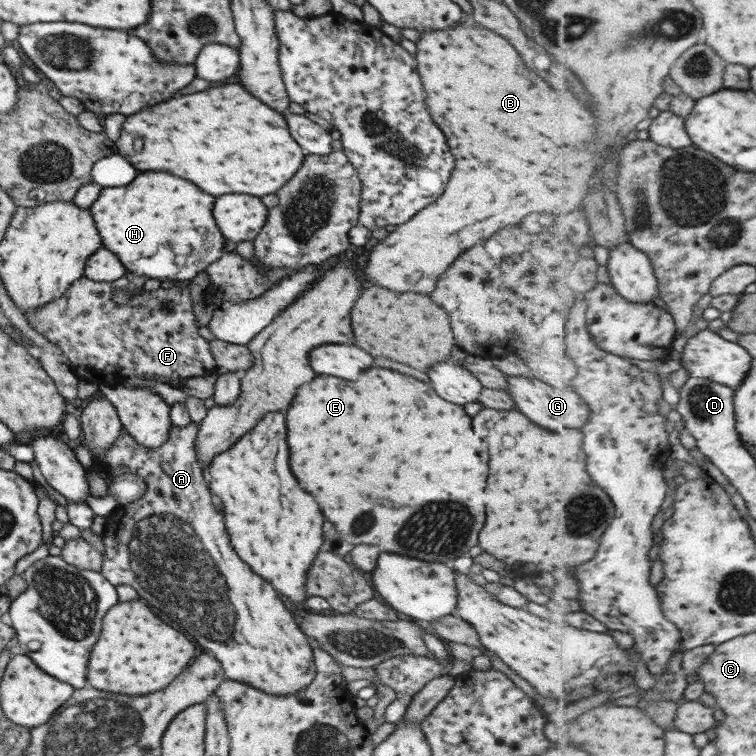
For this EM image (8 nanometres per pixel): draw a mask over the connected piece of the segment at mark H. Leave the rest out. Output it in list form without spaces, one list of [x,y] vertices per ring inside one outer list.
[[[142,172],[130,186],[124,188],[106,188],[100,192],[98,200],[90,206],[96,228],[102,236],[102,244],[114,252],[120,262],[138,276],[162,278],[162,280],[192,280],[198,272],[210,266],[222,256],[224,236],[220,234],[214,218],[212,206],[214,196],[196,188],[196,184],[182,180],[166,172]]]

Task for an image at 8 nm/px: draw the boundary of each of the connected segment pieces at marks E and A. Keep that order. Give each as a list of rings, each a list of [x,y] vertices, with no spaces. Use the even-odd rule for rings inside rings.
[[[370,368],[366,372],[362,372],[362,376],[354,382],[344,382],[344,384],[336,384],[336,378],[328,378],[328,376],[316,376],[310,384],[302,384],[302,388],[298,390],[298,396],[294,398],[294,404],[290,406],[290,410],[286,412],[286,424],[288,424],[288,446],[290,446],[290,466],[294,476],[298,478],[300,486],[306,488],[306,492],[310,492],[324,516],[338,528],[338,532],[344,536],[346,542],[350,544],[370,544],[380,548],[382,552],[396,552],[400,556],[410,556],[410,558],[418,558],[426,562],[451,563],[462,554],[478,544],[478,532],[484,526],[484,496],[486,496],[486,460],[490,460],[490,452],[486,452],[486,436],[478,436],[478,432],[474,432],[474,418],[468,418],[468,414],[464,412],[462,406],[458,404],[450,404],[446,400],[442,400],[432,388],[430,384],[424,384],[416,378],[404,376],[400,372],[392,372],[392,370],[384,370],[384,368]],[[368,492],[370,492],[370,536],[368,536]]]
[[[194,421],[183,427],[172,424],[167,439],[156,448],[149,449],[138,444],[138,441],[134,440],[134,437],[130,436],[130,433],[123,428],[119,432],[117,439],[107,448],[107,451],[102,456],[93,456],[95,465],[98,468],[102,468],[106,473],[114,473],[114,476],[131,473],[142,478],[147,485],[144,496],[126,506],[125,509],[119,509],[118,512],[107,517],[105,531],[101,535],[105,544],[105,551],[103,552],[103,565],[100,571],[106,577],[106,580],[109,580],[115,587],[118,584],[132,586],[140,594],[141,601],[146,600],[145,603],[148,606],[154,606],[154,608],[169,615],[186,634],[189,634],[196,640],[197,644],[203,646],[205,651],[210,652],[220,661],[226,679],[245,682],[261,691],[276,696],[294,694],[302,687],[309,685],[317,675],[317,664],[315,662],[315,654],[313,653],[314,646],[308,640],[305,632],[299,627],[299,624],[296,623],[290,609],[286,608],[284,602],[280,600],[281,596],[278,596],[279,592],[274,588],[274,585],[270,584],[270,581],[267,581],[257,572],[254,572],[250,565],[242,562],[238,558],[238,554],[234,552],[234,548],[230,544],[230,536],[228,536],[226,526],[224,526],[224,516],[212,504],[207,477],[202,470],[202,466],[200,466],[200,461],[195,451],[198,431],[199,425]]]

